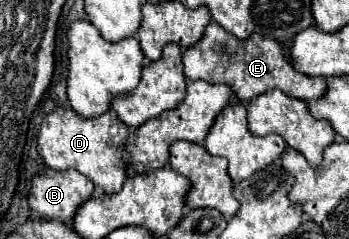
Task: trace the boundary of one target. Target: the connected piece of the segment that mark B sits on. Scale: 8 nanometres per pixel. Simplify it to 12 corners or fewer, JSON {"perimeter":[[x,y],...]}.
{"perimeter":[[75,169],[33,177],[35,217],[73,221],[95,185]]}

